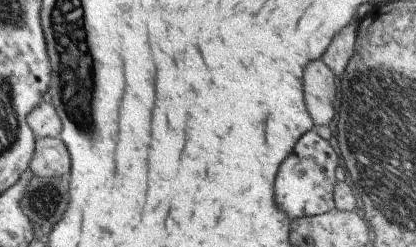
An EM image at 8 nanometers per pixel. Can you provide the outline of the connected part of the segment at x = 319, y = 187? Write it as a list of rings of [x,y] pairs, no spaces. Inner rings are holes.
[[[316,130],[304,134],[288,158],[282,162],[274,182],[274,202],[290,219],[324,214],[335,208],[334,185],[337,155],[330,142],[322,139]]]

